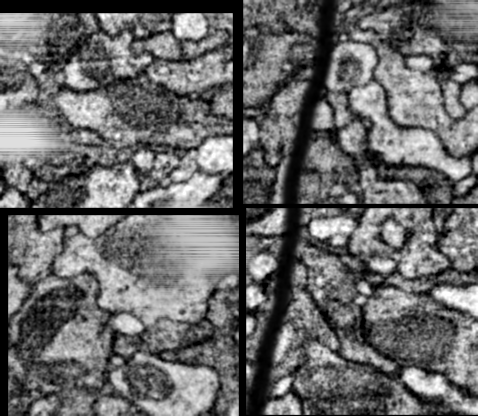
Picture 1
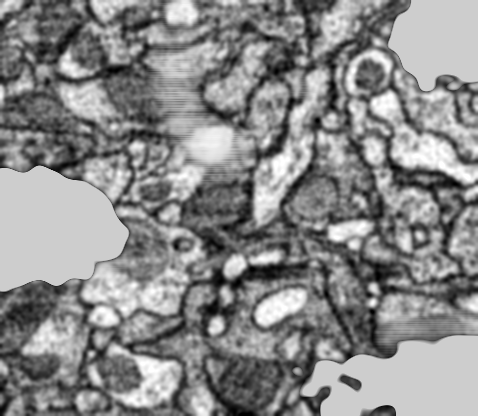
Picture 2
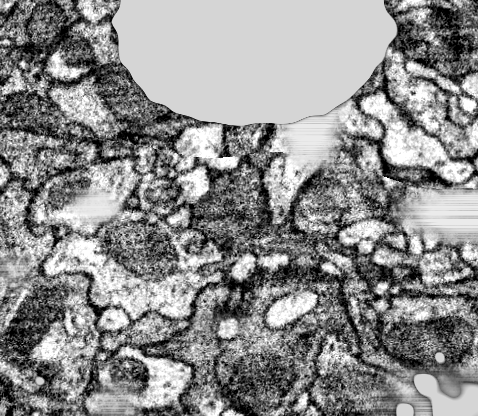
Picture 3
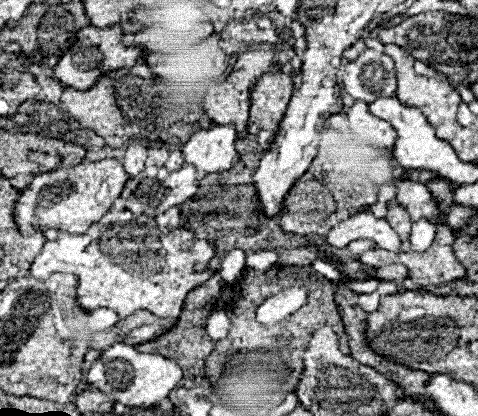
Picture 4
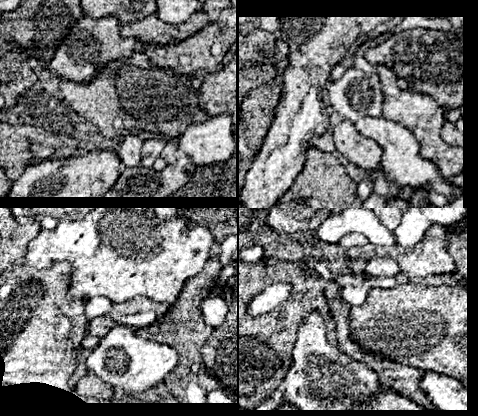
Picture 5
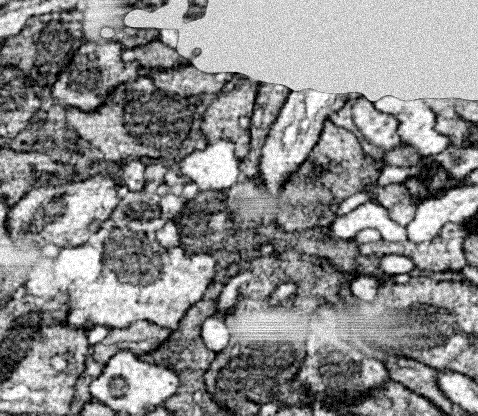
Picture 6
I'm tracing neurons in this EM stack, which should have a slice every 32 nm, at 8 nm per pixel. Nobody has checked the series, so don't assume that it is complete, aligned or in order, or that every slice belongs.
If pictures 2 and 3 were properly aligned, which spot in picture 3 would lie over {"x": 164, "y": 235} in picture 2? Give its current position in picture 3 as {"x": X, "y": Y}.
{"x": 174, "y": 237}

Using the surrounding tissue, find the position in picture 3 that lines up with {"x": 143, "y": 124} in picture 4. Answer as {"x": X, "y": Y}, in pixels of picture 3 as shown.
{"x": 133, "y": 122}

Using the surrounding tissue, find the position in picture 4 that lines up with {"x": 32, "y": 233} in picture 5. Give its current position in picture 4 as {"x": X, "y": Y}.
{"x": 35, "y": 247}

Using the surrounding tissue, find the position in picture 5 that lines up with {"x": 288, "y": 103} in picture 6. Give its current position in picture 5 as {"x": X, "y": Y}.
{"x": 273, "y": 131}

